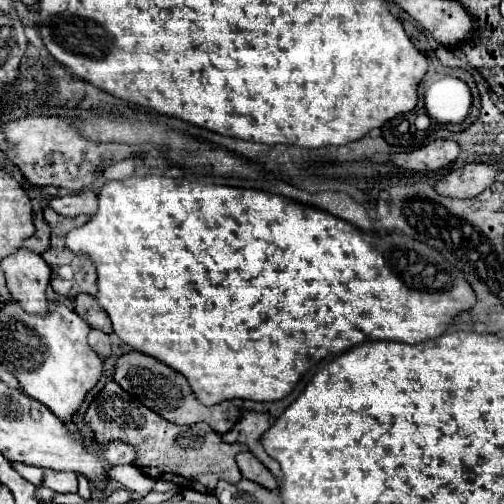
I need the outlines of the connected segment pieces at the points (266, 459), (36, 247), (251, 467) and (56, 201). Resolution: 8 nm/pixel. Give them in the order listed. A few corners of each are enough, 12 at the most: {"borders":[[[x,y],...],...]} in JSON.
{"borders":[[[245,412],[229,444],[245,444],[281,480],[279,464],[263,450],[261,434],[271,428],[267,414]],[[41,218],[35,220],[35,236],[25,248],[41,256],[49,248],[51,228]],[[241,452],[237,466],[245,480],[269,490],[277,488],[275,476],[251,454]],[[97,190],[51,198],[49,206],[67,218],[97,212]]]}

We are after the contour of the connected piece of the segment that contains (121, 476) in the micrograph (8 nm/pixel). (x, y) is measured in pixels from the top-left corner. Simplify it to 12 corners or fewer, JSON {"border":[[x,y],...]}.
{"border":[[135,466],[111,468],[111,478],[127,490],[147,496],[155,480]]}

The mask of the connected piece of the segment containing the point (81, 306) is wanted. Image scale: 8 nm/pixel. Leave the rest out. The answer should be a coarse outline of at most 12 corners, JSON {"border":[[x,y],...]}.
{"border":[[79,294],[75,312],[91,328],[113,332],[111,320],[95,296]]}

